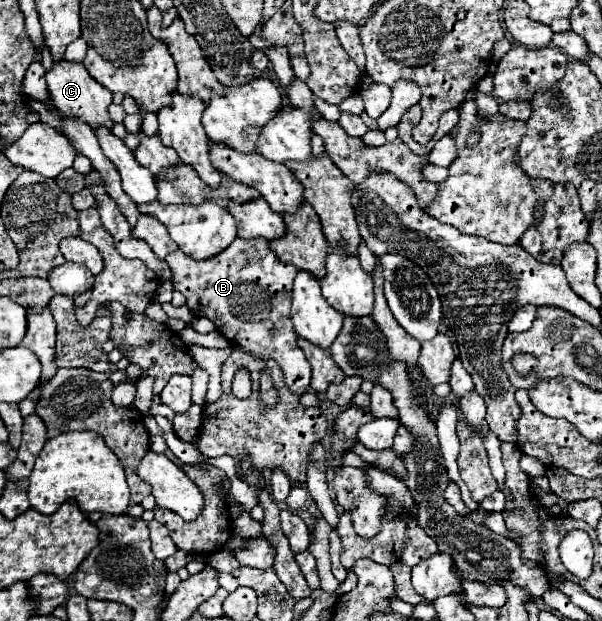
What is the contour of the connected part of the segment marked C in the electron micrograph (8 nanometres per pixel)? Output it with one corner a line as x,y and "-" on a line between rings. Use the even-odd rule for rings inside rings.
61,60
57,64
53,64
53,70
47,72
47,86
49,86
49,96
51,96
51,104
67,118
83,118
83,122
87,122
93,130
97,126
105,126
107,130
113,130
113,120
107,114
107,108
111,104
111,92
105,86
99,86
99,82
95,82
83,64
75,64
75,62
67,62

